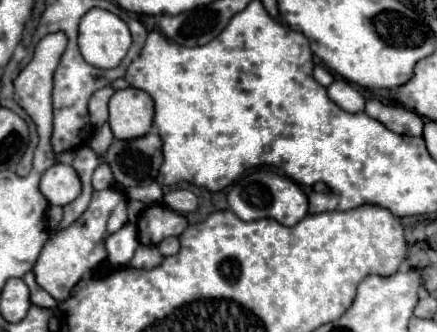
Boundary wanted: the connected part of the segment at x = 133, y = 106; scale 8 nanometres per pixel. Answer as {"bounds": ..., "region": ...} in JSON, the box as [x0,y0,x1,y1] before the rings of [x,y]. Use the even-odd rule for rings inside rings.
{"bounds":[108,87,154,139],"region":[[[126,87],[116,91],[108,103],[110,127],[116,139],[142,137],[152,127],[154,101],[146,91]]]}

